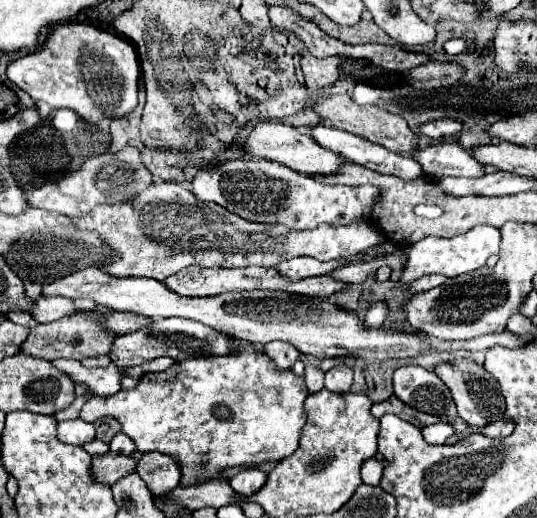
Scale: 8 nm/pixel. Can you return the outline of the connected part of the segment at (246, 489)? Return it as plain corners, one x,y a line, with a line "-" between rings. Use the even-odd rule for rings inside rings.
249,468
249,470
243,470
237,476
233,476
229,484
237,494
251,496
265,484
265,480
267,480
265,472
261,472
259,468

